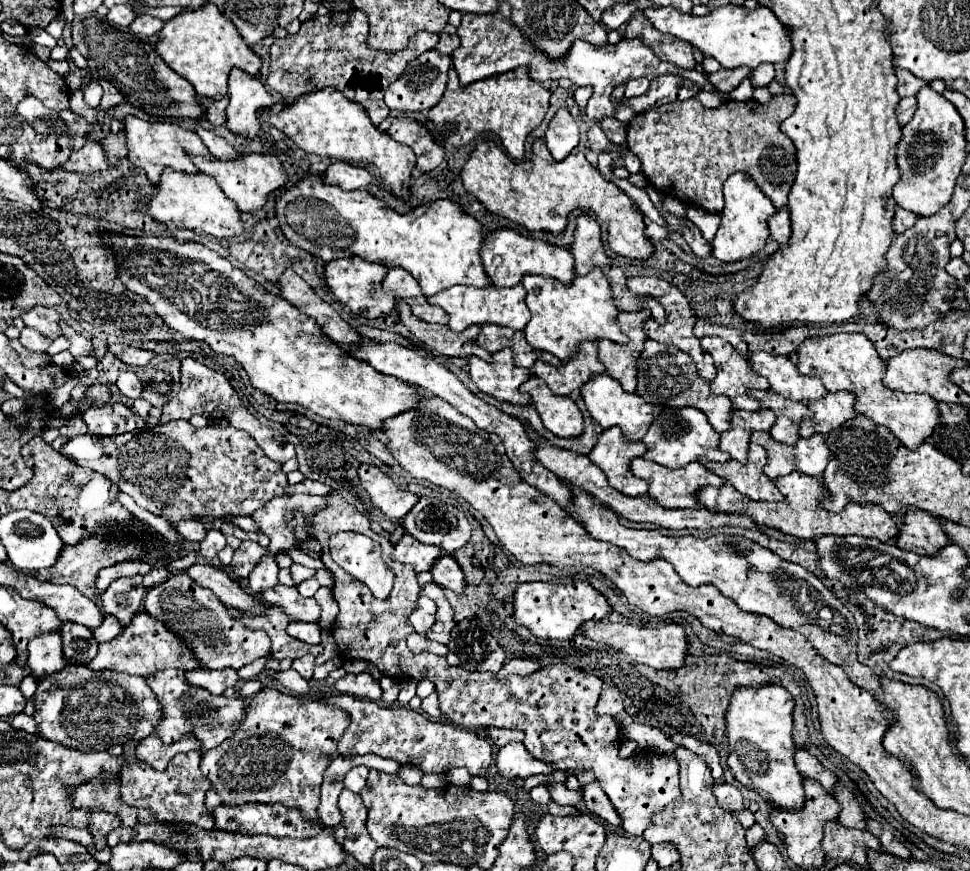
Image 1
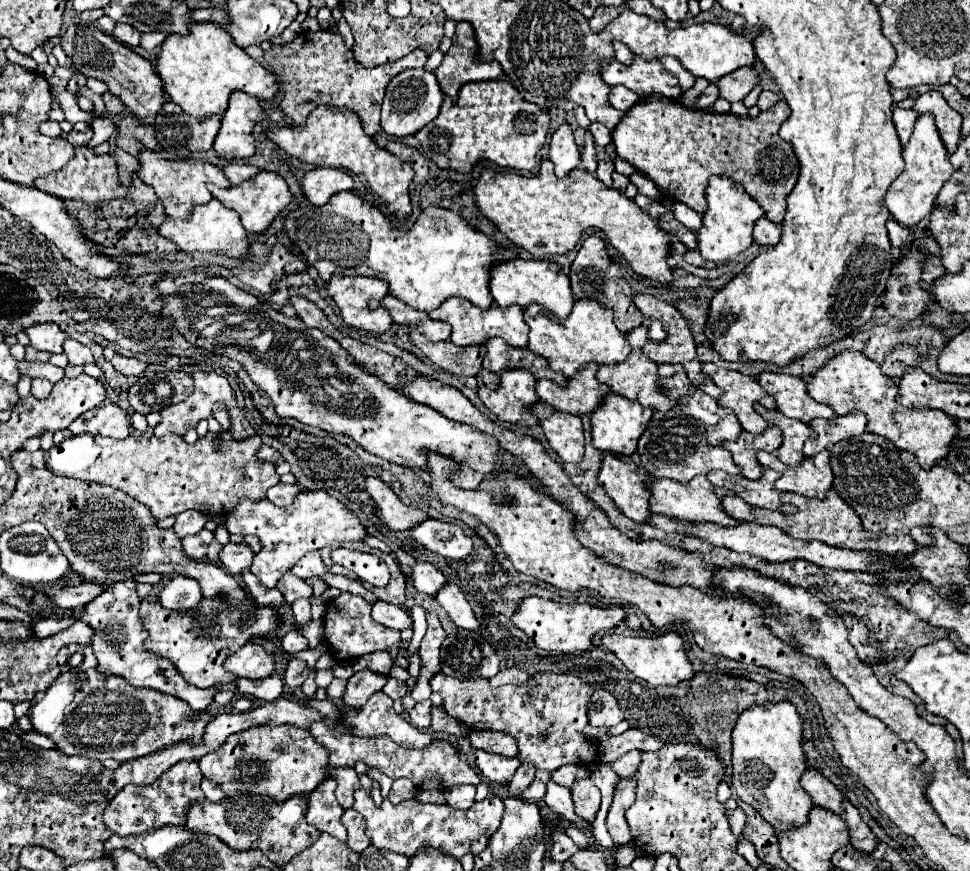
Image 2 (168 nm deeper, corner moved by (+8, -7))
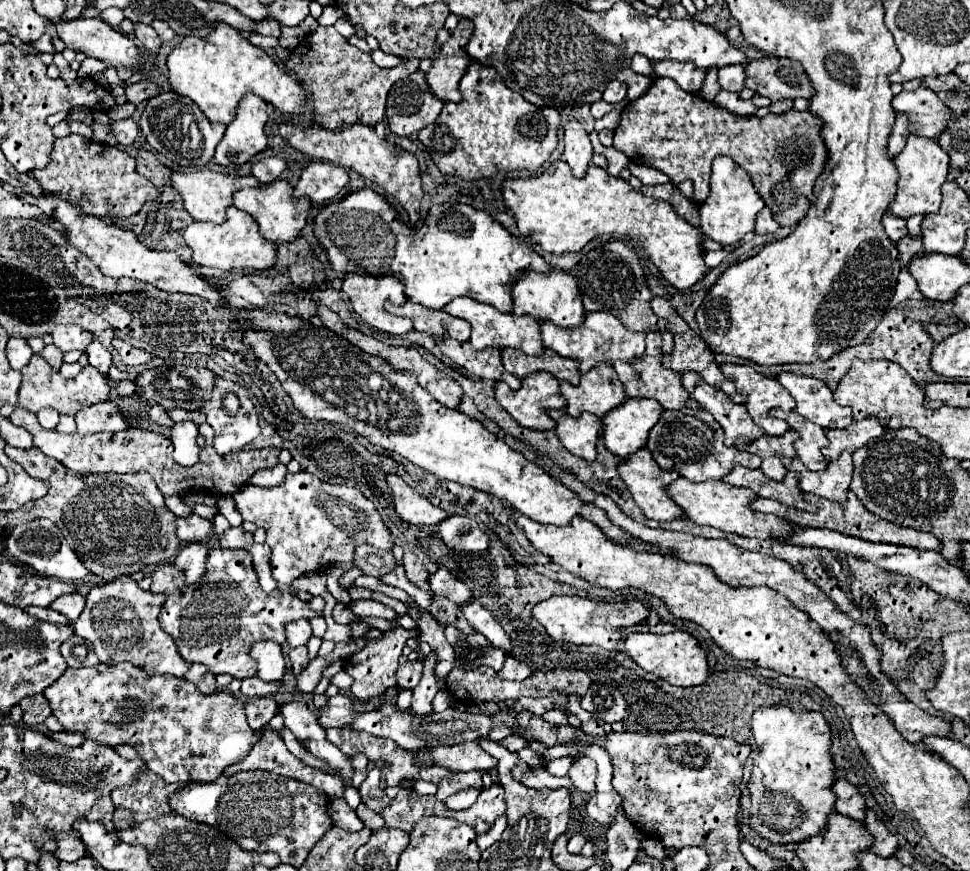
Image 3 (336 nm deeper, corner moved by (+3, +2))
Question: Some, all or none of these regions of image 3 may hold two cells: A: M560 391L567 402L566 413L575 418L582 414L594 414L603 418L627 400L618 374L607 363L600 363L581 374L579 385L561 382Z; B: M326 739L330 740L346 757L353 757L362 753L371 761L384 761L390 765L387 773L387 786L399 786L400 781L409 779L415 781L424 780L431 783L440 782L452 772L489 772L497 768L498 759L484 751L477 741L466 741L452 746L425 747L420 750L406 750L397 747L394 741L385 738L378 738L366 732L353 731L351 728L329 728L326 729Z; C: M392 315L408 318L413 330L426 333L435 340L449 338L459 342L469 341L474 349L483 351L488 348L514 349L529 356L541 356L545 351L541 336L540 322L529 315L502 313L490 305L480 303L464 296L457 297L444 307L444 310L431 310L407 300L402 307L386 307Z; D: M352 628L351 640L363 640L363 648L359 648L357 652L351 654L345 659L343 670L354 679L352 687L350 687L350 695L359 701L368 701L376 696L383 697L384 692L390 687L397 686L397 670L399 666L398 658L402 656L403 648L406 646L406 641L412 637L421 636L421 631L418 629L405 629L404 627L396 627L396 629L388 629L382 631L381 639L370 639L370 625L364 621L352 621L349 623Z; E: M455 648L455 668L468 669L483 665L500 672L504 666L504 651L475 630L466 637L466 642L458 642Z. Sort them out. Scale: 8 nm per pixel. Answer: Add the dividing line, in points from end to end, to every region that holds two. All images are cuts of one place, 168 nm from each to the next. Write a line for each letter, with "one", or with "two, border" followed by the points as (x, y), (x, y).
A: one
B: two, border (418, 750), (415, 760), (420, 766), (438, 765), (453, 771)
C: two, border (442, 310), (464, 319), (471, 326), (469, 340)
D: one
E: one

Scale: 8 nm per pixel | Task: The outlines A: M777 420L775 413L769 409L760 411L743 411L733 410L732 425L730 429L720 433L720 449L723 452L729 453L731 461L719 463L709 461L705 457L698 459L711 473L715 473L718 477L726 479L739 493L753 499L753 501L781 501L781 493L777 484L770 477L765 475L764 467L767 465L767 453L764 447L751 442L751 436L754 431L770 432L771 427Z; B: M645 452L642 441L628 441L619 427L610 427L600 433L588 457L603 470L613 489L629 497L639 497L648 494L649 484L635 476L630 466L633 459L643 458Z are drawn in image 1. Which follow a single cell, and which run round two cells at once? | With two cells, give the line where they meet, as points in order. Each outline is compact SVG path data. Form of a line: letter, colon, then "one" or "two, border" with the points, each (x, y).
A: two, border (752, 443), (749, 446), (747, 459), (744, 462), (732, 460)
B: one

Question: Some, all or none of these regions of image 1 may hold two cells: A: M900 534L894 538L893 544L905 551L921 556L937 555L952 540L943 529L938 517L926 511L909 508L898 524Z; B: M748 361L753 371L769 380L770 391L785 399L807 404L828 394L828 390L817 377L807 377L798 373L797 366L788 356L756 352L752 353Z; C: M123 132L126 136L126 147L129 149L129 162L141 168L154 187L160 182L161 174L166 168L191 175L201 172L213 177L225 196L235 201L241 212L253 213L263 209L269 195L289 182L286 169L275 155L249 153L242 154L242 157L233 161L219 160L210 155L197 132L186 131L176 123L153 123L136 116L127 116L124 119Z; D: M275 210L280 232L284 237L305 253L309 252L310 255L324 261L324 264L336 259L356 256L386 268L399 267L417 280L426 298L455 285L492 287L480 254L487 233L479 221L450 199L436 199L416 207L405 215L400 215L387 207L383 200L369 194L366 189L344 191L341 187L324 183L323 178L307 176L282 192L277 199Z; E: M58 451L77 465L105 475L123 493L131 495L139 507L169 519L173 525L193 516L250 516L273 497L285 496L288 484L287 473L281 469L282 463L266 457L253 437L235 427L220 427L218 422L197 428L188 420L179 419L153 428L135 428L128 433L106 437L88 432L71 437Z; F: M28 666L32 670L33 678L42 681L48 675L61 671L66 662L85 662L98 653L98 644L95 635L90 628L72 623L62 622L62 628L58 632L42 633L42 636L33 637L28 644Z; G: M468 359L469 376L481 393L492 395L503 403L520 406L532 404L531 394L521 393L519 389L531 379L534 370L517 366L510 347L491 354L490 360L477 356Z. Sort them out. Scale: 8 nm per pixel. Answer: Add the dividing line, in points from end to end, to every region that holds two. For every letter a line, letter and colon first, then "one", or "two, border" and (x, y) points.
A: one
B: one
C: two, border (211, 157), (192, 153), (187, 156), (198, 171)
D: one
E: one
F: two, border (59, 631), (61, 634), (62, 652), (66, 661)
G: one

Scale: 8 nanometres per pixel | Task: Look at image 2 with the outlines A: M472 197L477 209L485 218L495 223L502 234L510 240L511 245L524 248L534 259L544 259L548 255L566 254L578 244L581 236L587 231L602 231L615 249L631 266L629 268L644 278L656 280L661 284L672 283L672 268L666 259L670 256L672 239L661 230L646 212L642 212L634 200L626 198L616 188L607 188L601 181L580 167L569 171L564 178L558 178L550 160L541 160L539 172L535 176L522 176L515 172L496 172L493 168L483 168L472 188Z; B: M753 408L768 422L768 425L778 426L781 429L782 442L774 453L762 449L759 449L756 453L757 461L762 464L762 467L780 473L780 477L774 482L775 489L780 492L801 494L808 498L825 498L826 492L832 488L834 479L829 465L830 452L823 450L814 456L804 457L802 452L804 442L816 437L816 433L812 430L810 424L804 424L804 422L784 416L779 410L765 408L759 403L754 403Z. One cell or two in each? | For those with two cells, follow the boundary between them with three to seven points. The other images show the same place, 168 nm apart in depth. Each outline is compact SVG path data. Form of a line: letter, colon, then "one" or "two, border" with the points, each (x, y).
A: one
B: two, border (775, 452), (776, 457), (782, 463), (792, 466), (796, 465), (803, 456)

